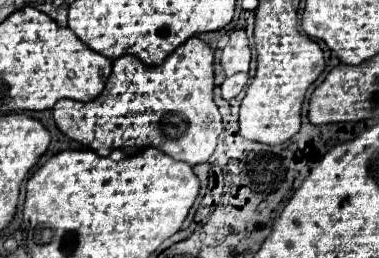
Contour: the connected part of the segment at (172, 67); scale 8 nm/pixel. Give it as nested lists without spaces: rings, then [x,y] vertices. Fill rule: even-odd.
[[[197,37],[181,43],[159,67],[147,67],[137,57],[123,55],[113,61],[113,73],[107,79],[103,93],[89,101],[61,99],[53,107],[53,119],[57,127],[69,137],[75,139],[87,149],[93,149],[97,155],[109,155],[115,149],[145,149],[157,147],[177,161],[187,161],[189,165],[205,163],[215,151],[217,137],[223,129],[219,109],[213,101],[213,55],[207,43]]]

